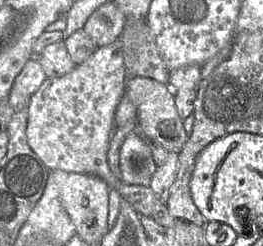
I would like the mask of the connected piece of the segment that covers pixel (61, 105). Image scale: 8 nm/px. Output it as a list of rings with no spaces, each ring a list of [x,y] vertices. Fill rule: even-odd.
[[[121,41],[98,48],[84,63],[59,78],[46,78],[31,95],[26,128],[27,142],[49,170],[96,175],[110,187],[117,187],[117,180],[108,165],[108,148],[114,128],[116,109],[125,95],[127,72]]]

